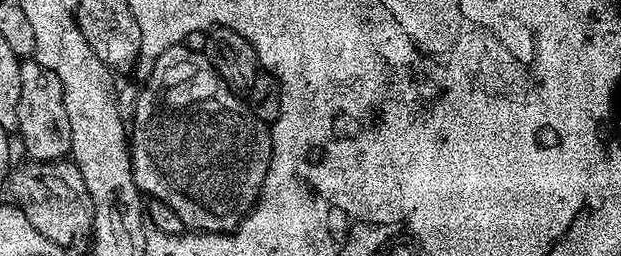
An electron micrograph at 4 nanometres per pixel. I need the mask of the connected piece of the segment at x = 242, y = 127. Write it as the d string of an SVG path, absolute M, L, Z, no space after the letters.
M185 43L172 46L160 54L160 58L154 60L152 74L141 85L142 93L138 96L138 101L134 104L134 124L132 120L132 131L129 133L130 142L130 165L134 171L134 184L139 192L147 197L164 202L176 210L180 217L183 229L191 233L200 232L233 232L250 211L258 203L258 196L262 193L264 178L270 169L270 159L272 158L272 138L267 121L262 120L256 114L252 114L249 103L241 95L234 93L226 83L220 78L220 74L212 66L209 55L206 52L193 52L188 50Z

